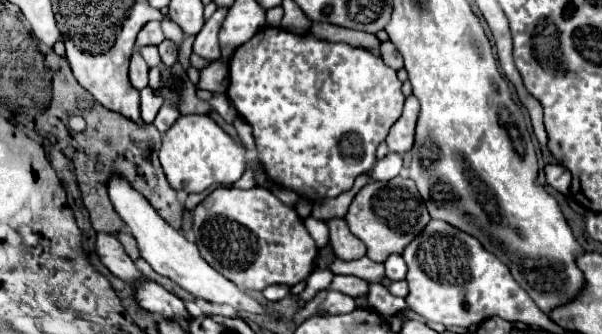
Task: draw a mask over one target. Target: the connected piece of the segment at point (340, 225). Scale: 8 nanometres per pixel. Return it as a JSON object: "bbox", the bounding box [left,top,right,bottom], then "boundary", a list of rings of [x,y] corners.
{"bbox":[327,218,365,260],"boundary":[[[331,218],[327,220],[329,226],[329,240],[333,246],[333,252],[341,260],[357,260],[365,256],[365,246],[355,238],[343,218]]]}

